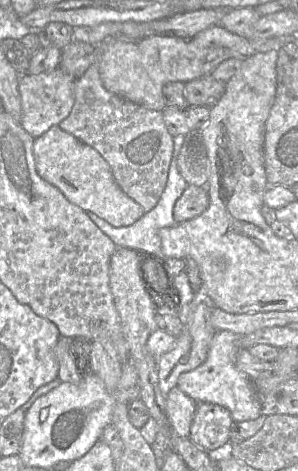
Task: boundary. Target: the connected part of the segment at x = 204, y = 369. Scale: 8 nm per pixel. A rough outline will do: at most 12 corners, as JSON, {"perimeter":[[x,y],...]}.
{"perimeter":[[215,332],[206,359],[176,386],[234,422],[261,415],[253,380],[236,366],[240,336]]}

